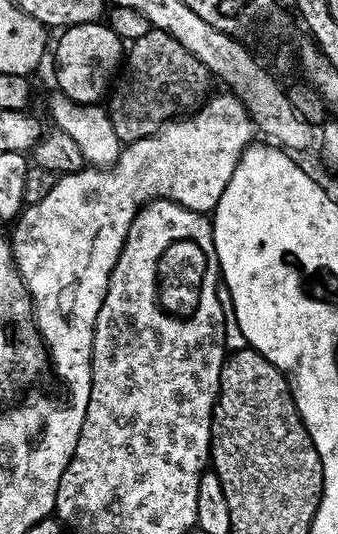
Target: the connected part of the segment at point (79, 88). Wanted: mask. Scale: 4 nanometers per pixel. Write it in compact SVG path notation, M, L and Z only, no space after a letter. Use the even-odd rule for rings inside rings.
M105 22L76 24L64 29L58 36L61 37L57 40L56 87L64 96L80 104L104 101L123 64L121 37Z

